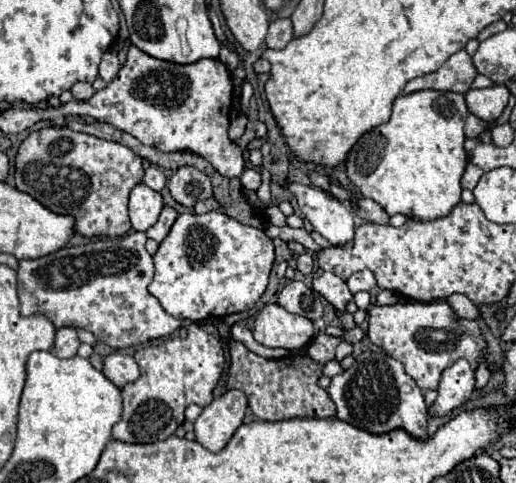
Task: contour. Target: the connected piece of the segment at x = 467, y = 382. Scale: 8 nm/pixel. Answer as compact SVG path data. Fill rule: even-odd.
M459 358L453 366L443 370L437 388L439 396L433 404L431 414L443 416L449 414L453 408L459 408L471 396L473 388L475 388L475 370L465 358Z

